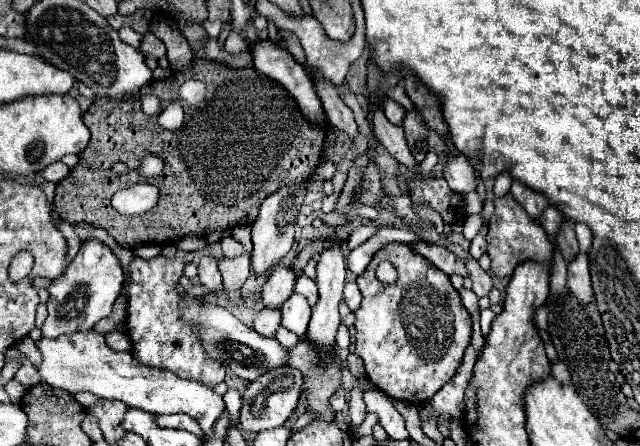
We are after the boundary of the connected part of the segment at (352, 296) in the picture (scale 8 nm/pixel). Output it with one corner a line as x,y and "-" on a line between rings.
347,282
345,284
345,302
347,302
347,306
353,312
359,308
359,304
361,304
361,292
359,292
357,282

